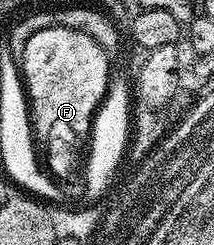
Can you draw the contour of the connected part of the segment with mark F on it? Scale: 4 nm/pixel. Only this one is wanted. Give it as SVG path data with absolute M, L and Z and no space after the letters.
M48 27L27 41L19 53L19 66L44 166L54 180L69 179L86 162L93 116L109 85L110 56L87 33Z

